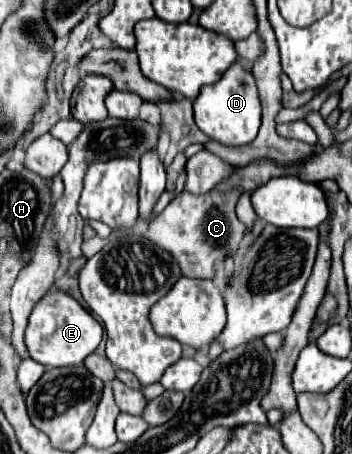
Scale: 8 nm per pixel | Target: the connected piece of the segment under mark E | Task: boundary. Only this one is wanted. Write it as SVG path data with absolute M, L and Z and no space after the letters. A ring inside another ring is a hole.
M54 287L38 301L26 327L26 347L30 351L30 357L44 365L46 369L82 363L88 355L96 351L100 341L102 341L100 323L76 299Z

